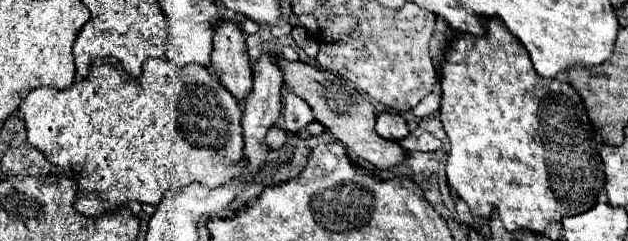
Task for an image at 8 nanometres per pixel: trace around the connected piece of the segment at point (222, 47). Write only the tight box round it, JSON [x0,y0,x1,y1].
[212,21,252,101]

